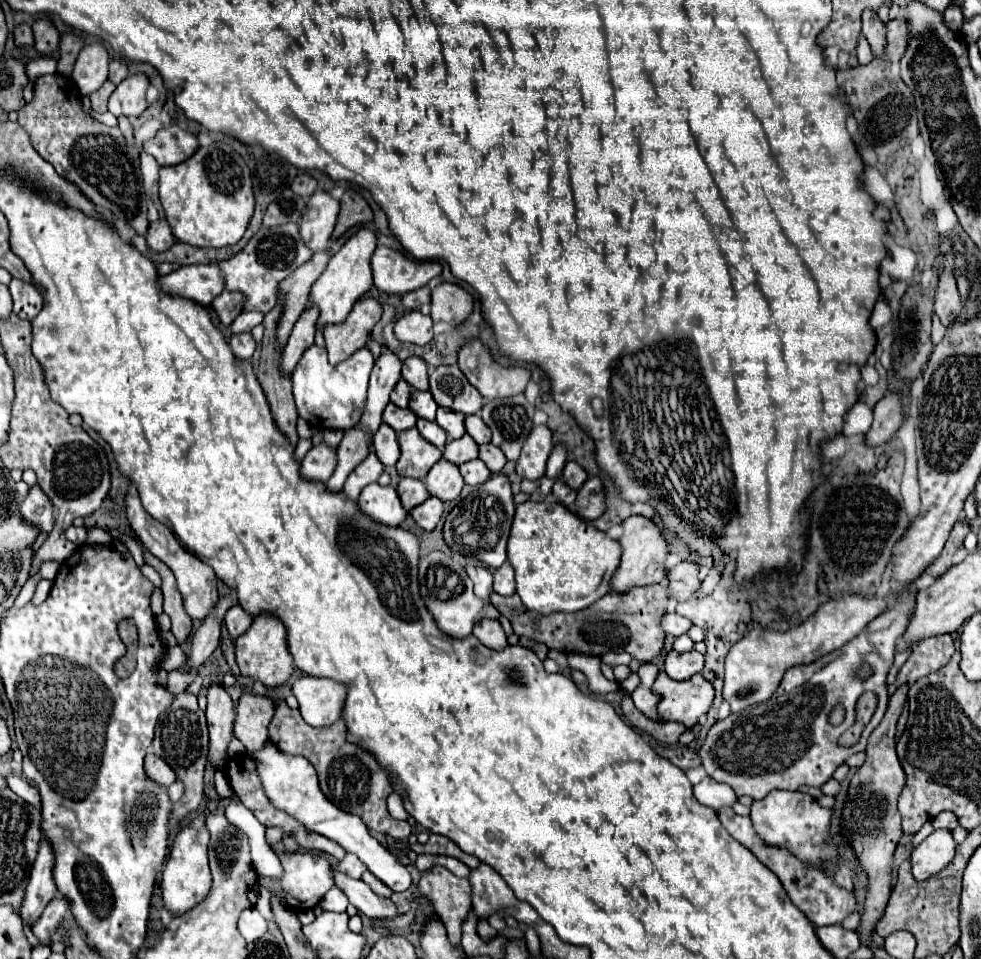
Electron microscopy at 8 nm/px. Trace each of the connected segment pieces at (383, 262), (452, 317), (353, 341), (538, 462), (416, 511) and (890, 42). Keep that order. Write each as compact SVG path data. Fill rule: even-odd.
M377 246L371 258L375 286L389 294L407 294L441 274L439 262L421 262L387 246Z
M443 282L431 292L431 318L433 322L461 324L473 312L473 296L457 284Z
M361 298L345 322L341 324L327 324L323 328L325 334L325 346L329 352L329 362L339 364L347 360L353 352L363 348L369 340L369 334L373 326L381 318L381 304L373 298Z
M535 426L527 438L517 460L517 474L527 480L539 480L545 474L547 458L553 450L551 430L547 426Z
M431 496L431 498L425 500L421 506L415 506L415 508L411 510L411 516L413 516L413 520L415 520L423 530L433 530L433 528L437 526L437 522L441 520L443 512L445 512L443 502L441 502L439 498Z
M901 16L897 20L891 20L887 24L887 52L891 54L891 60L897 62L907 50L907 40L909 40L909 24L907 18Z

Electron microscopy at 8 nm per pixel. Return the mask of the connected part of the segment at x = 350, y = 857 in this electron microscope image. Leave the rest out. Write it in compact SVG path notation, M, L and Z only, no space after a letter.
M347 854L339 864L337 870L341 870L343 874L351 876L351 878L361 878L361 874L367 870L367 866L355 856L355 854Z

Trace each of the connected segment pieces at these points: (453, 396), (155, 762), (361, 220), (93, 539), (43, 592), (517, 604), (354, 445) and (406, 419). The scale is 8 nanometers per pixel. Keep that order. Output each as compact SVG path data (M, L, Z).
M459 366L435 368L429 374L429 382L435 402L443 408L463 414L477 414L483 406L483 396L477 392L475 386L469 384Z
M147 754L147 758L145 758L145 770L147 770L149 778L153 778L157 784L161 784L165 788L169 788L175 782L175 772L157 754Z
M347 190L341 198L341 212L337 218L337 226L333 230L333 240L337 240L345 230L353 228L355 224L365 224L373 220L373 212L363 196L355 190Z
M89 528L87 544L111 544L111 536L103 528Z
M41 580L39 584L37 584L37 590L35 590L35 596L33 596L33 604L41 604L41 602L45 602L45 598L49 596L49 590L51 590L51 582L49 580Z
M649 584L631 588L627 592L609 592L599 598L589 608L581 612L555 612L549 616L531 612L523 606L517 594L499 596L491 594L491 604L509 618L513 632L517 636L525 636L535 642L547 644L547 648L555 648L559 652L577 652L577 654L593 654L603 656L607 652L627 652L631 658L639 662L651 662L659 656L665 640L665 632L661 628L663 616L669 612L669 588L667 584Z
M345 430L345 436L337 448L339 464L333 472L333 476L327 480L327 488L333 492L339 492L345 484L345 478L353 472L353 468L363 462L369 454L369 432L365 430Z
M391 402L385 406L383 410L383 422L389 424L395 432L403 432L403 430L409 430L415 426L417 422L417 416L409 410L409 408L399 408L399 406L393 406Z

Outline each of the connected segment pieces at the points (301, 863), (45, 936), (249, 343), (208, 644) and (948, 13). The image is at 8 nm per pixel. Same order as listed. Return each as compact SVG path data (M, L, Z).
M279 852L277 854L283 866L283 874L279 878L265 878L263 880L263 888L267 890L275 890L275 892L283 892L285 896L285 904L289 910L293 912L303 912L303 910L311 910L313 906L319 904L319 900L331 890L333 886L333 876L329 874L331 866L323 856L313 856L309 852Z
M53 898L49 906L45 908L45 914L39 918L39 922L31 928L33 934L39 938L39 942L49 942L59 924L63 922L65 914L69 912L69 902L65 898Z
M243 332L243 334L233 334L229 338L229 344L233 348L233 354L237 354L237 358L241 360L249 360L255 352L255 340L251 336L251 332Z
M233 592L227 598L221 598L219 604L209 614L209 618L205 618L203 624L193 632L193 636L191 636L191 652L187 656L187 666L189 668L199 668L205 660L209 660L213 650L219 646L221 622L223 622L223 616L231 608L233 602L235 602Z
M949 6L945 12L943 12L943 20L945 24L955 32L955 34L961 34L961 24L963 24L963 12L957 8L957 6Z

